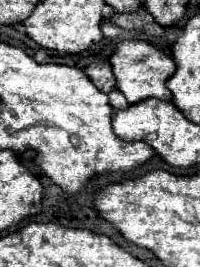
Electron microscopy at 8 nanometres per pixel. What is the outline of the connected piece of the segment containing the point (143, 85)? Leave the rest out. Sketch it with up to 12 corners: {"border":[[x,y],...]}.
{"border":[[141,39],[119,41],[111,63],[127,101],[171,99],[173,59]]}

